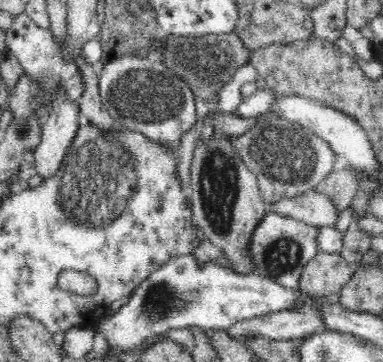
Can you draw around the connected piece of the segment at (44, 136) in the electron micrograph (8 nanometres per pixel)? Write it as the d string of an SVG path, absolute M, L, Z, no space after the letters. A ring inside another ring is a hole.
M58 92L52 112L42 121L40 142L33 152L34 168L42 180L54 176L59 169L67 146L81 123L77 118L79 112L76 102L65 100L63 92Z

